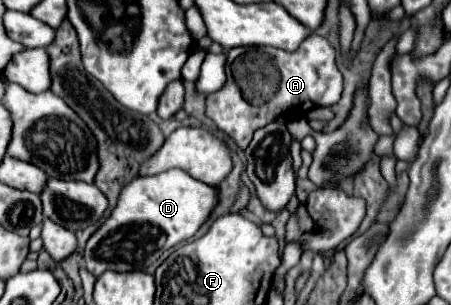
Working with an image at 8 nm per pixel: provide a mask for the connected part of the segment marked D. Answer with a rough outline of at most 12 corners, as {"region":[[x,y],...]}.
{"region":[[138,176],[84,250],[94,276],[146,270],[192,238],[218,188]]}

